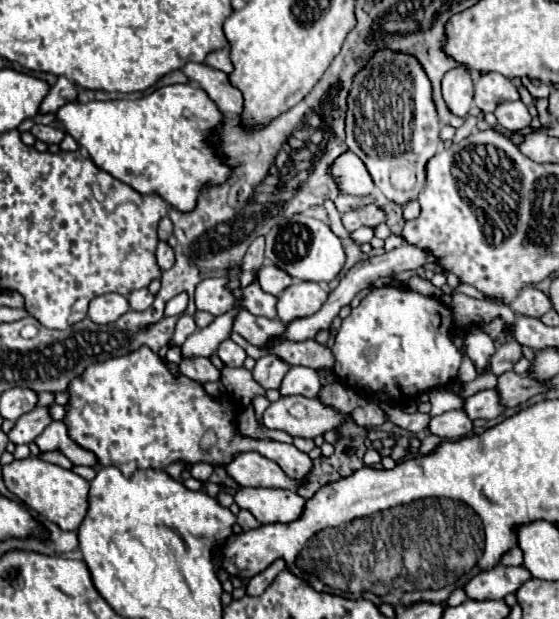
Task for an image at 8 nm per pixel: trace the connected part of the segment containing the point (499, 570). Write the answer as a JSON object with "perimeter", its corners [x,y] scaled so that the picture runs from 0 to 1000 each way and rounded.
{"perimeter":[[[891,911],[880,921],[859,924],[834,947],[830,956],[841,969],[902,969],[909,960],[927,956],[927,950],[948,937],[948,924],[937,914],[902,914]]]}

